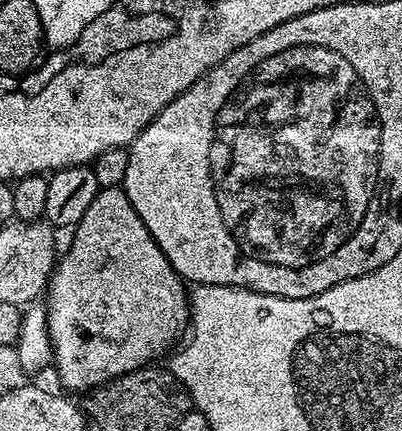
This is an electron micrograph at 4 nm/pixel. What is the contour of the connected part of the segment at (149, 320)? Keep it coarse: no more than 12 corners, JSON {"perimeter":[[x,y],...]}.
{"perimeter":[[123,188],[46,290],[69,394],[151,366],[190,293]]}

